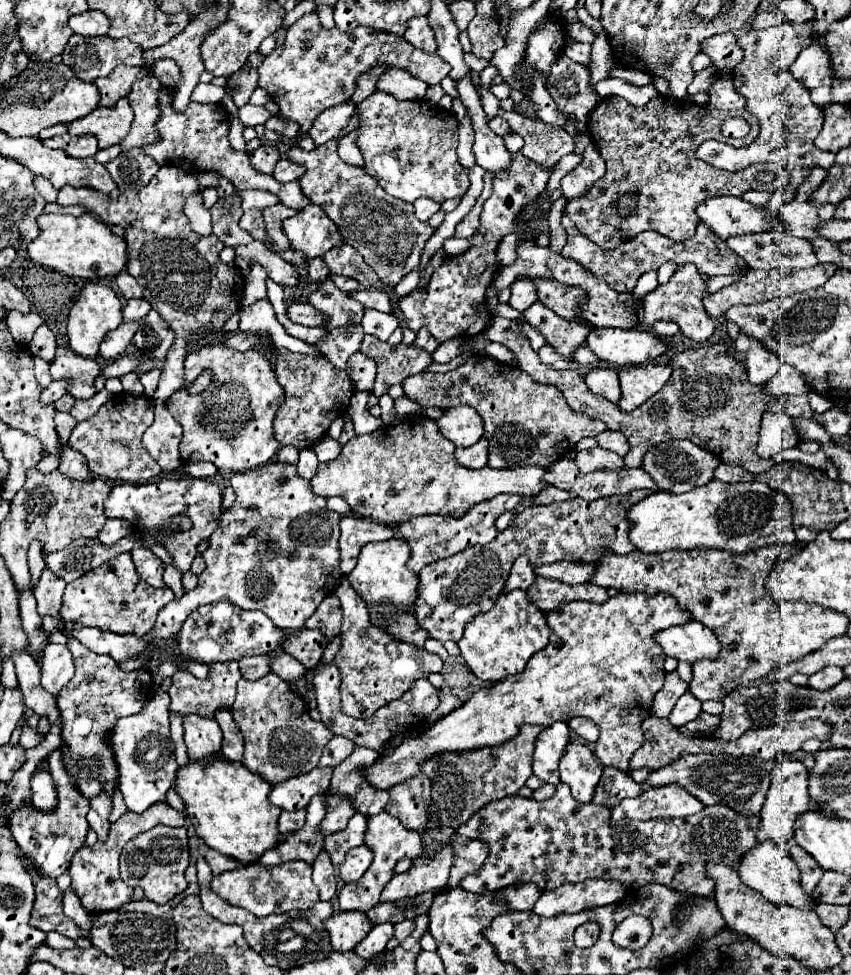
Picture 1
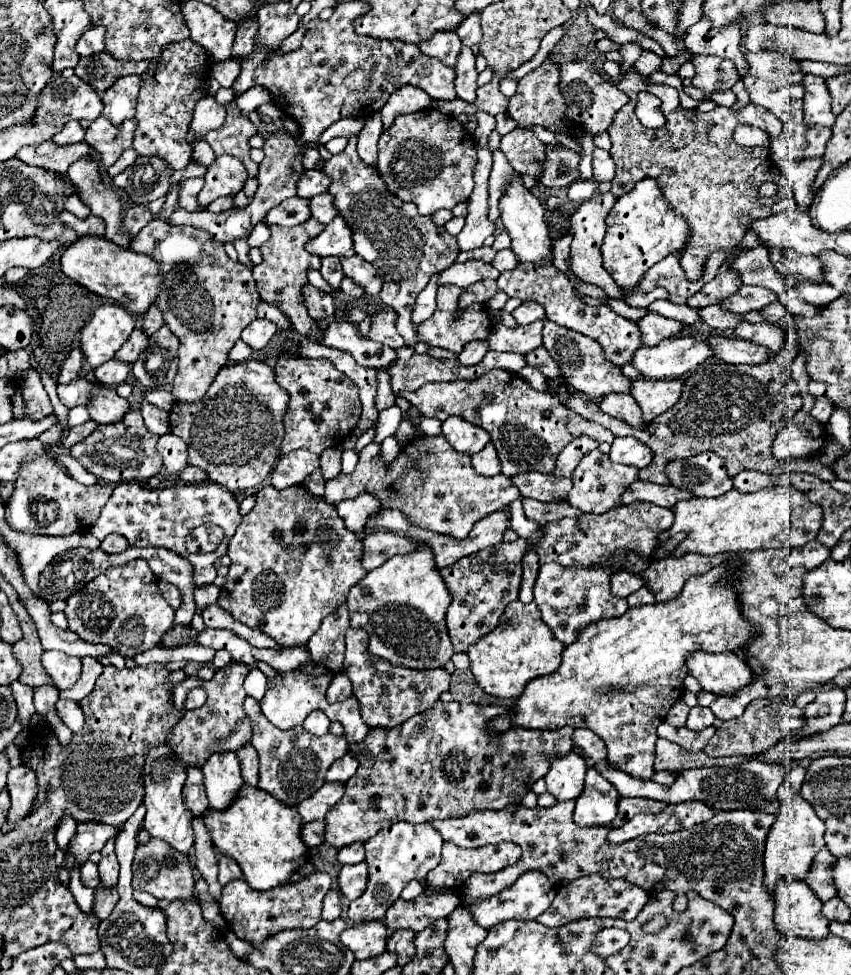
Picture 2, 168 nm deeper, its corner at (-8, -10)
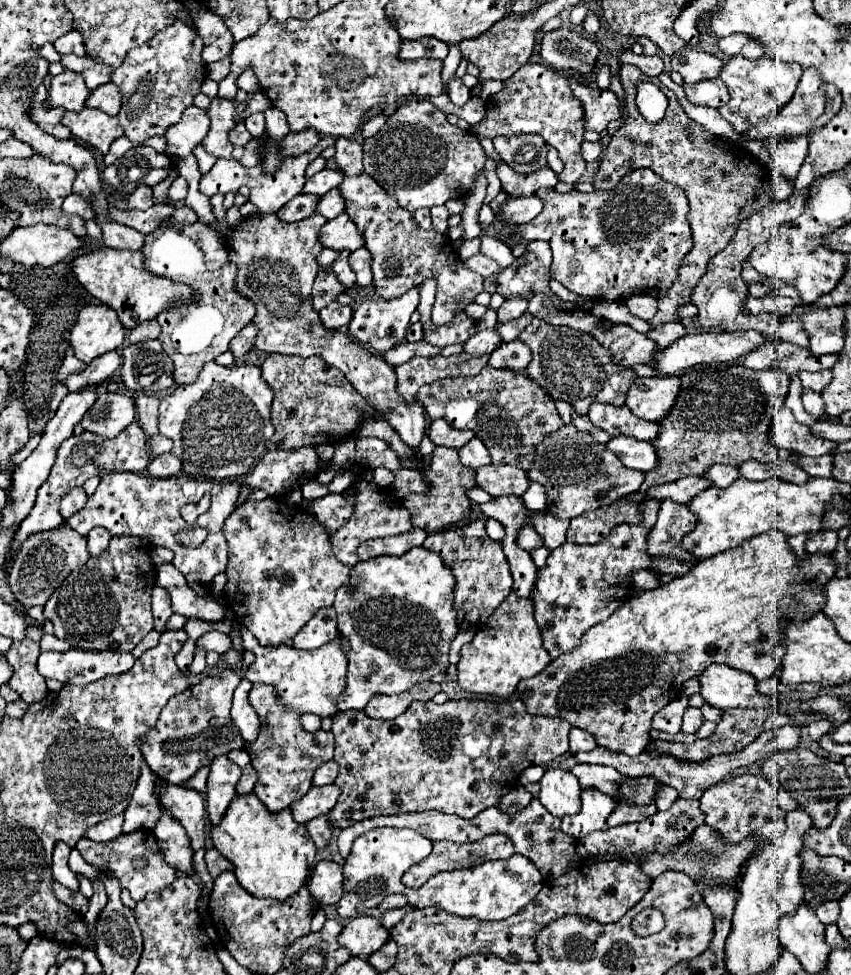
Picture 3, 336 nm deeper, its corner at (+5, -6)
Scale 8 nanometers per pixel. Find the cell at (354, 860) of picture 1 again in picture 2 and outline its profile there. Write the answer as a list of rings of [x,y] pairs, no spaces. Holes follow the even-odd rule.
[[[366,862],[352,864],[352,866],[344,866],[344,868],[338,872],[338,886],[340,886],[340,892],[342,892],[350,902],[356,900],[356,898],[364,892],[366,880],[368,880]]]

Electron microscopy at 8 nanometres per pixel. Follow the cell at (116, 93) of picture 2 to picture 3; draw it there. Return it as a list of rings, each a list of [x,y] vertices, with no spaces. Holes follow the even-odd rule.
[[[107,82],[101,88],[95,88],[89,94],[89,100],[85,102],[89,108],[99,108],[103,112],[107,112],[109,116],[117,116],[119,108],[121,108],[121,92],[117,88],[117,84]]]

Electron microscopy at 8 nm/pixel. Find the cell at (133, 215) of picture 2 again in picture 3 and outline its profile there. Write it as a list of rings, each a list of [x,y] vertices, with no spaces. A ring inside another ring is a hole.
[[[139,184],[137,190],[127,198],[127,208],[131,208],[131,210],[145,210],[151,204],[153,204],[151,188],[145,184]]]

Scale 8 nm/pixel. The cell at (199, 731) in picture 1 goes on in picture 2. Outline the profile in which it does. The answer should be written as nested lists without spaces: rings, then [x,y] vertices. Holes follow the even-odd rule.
[[[234,752],[214,754],[202,768],[206,794],[212,810],[226,810],[244,786],[240,764]]]

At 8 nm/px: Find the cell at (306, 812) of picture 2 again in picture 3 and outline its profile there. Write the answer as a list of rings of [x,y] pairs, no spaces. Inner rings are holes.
[[[329,784],[329,786],[311,786],[309,792],[297,800],[293,806],[291,806],[291,812],[293,812],[293,818],[297,822],[309,822],[321,814],[327,814],[333,804],[337,802],[339,798],[339,788],[335,784]]]

